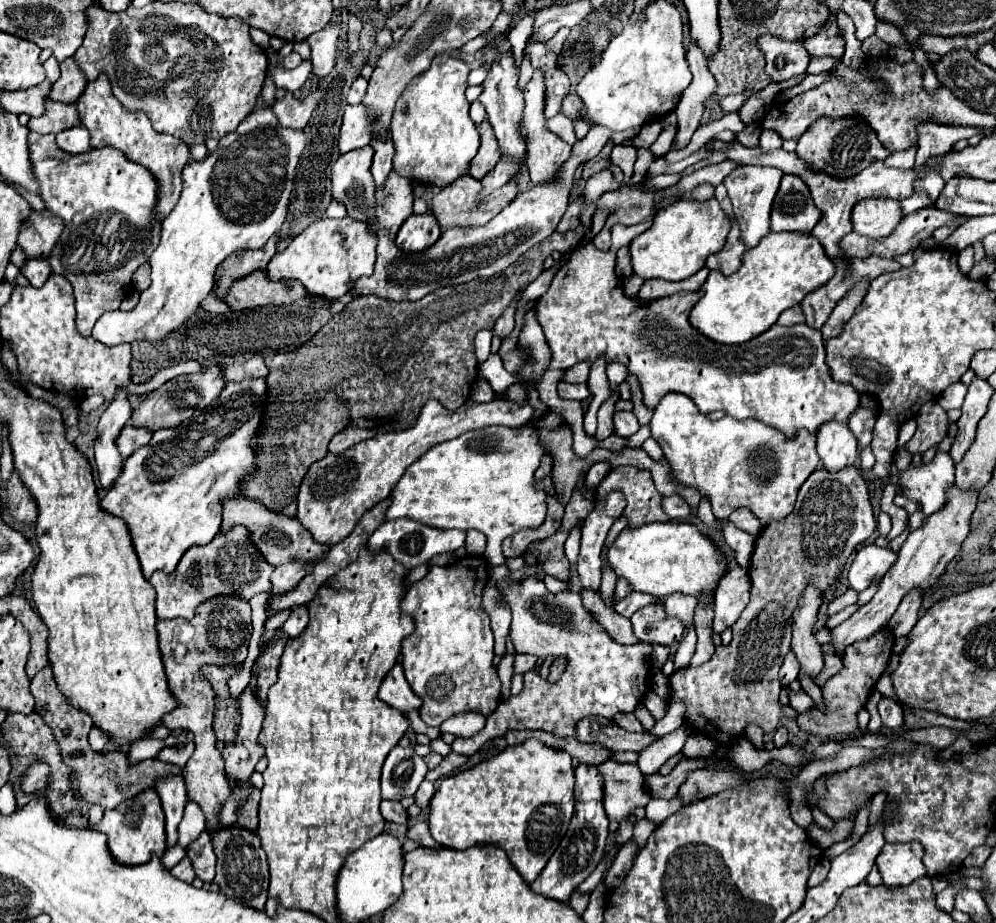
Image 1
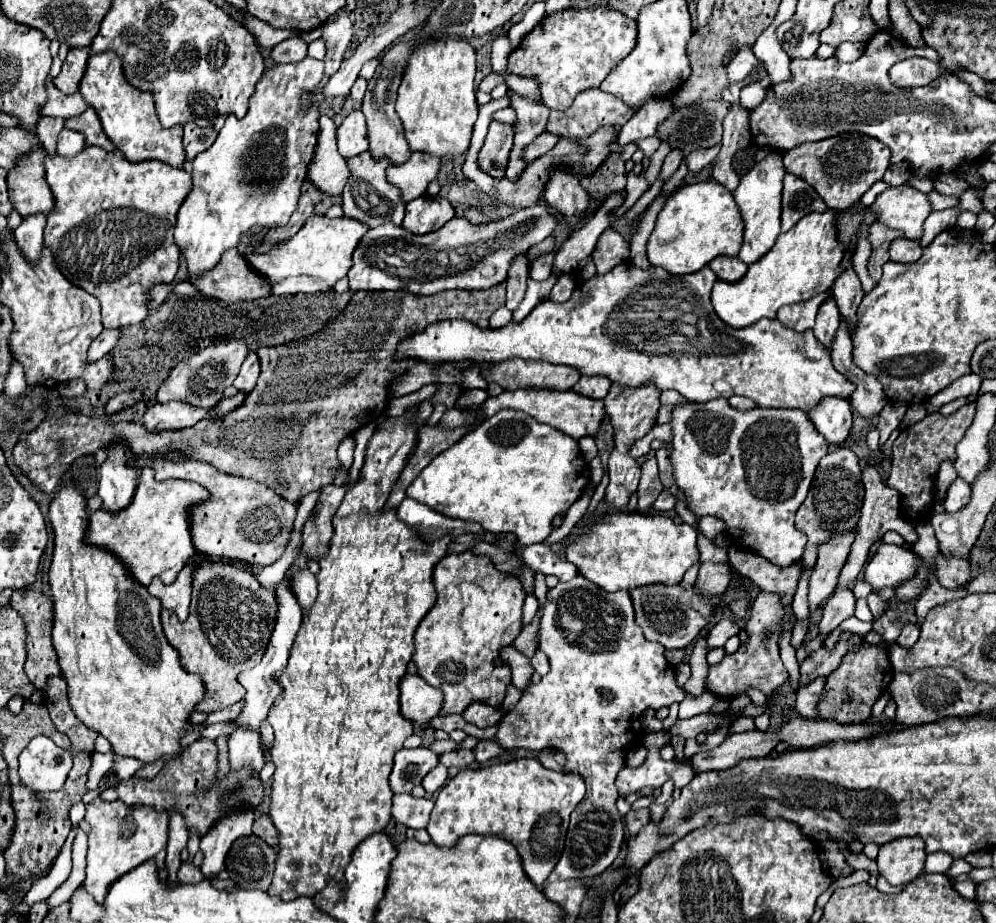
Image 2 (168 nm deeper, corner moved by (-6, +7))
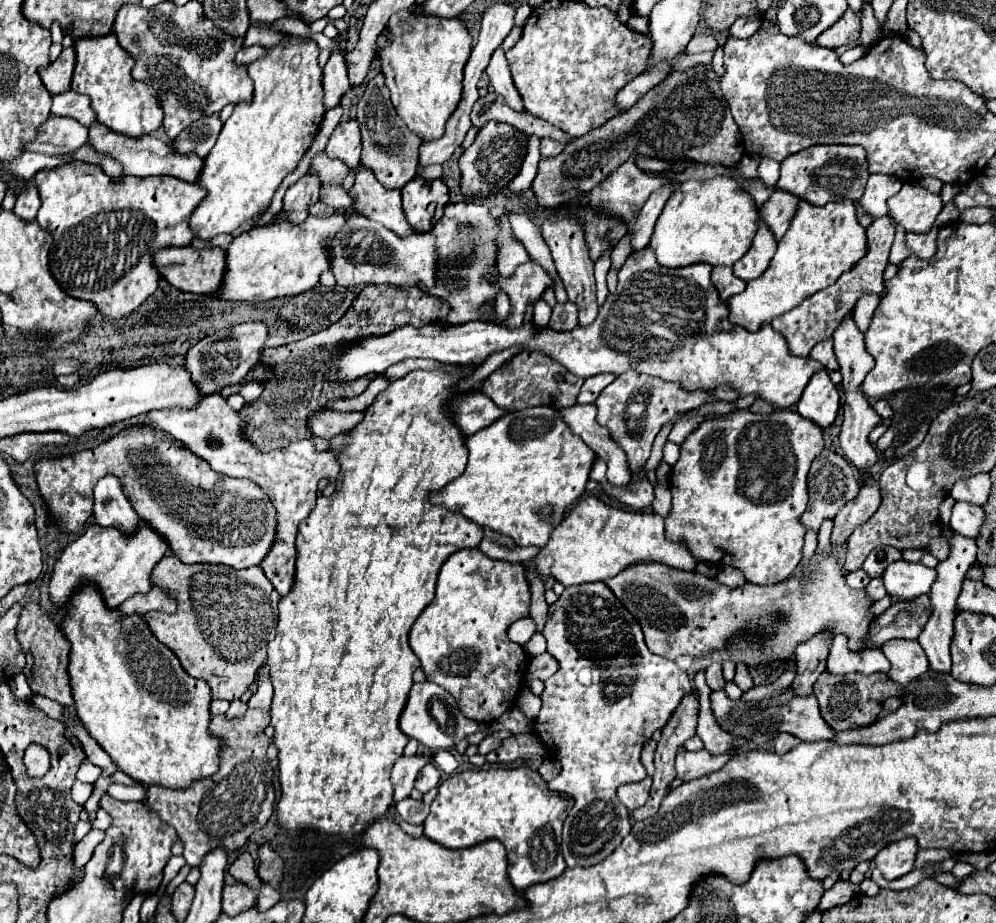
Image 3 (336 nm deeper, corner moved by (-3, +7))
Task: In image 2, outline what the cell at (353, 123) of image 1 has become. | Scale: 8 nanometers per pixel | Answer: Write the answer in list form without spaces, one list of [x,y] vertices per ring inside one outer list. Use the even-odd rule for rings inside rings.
[[[361,109],[351,111],[341,127],[337,129],[337,141],[339,141],[339,153],[349,159],[367,149],[367,127]]]

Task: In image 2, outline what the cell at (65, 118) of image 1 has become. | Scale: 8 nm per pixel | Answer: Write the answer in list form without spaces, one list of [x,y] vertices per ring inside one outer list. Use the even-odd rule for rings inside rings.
[[[87,107],[87,111],[83,111],[83,115],[77,115],[75,119],[67,119],[65,127],[77,129],[81,133],[85,133],[87,145],[99,145],[107,151],[113,151],[113,143],[107,139],[107,135],[103,135],[103,127],[99,123],[99,117],[95,115],[95,111],[91,107]]]

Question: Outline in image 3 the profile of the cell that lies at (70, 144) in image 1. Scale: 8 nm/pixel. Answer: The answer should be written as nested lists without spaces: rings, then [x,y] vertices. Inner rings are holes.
[[[50,115],[46,123],[40,125],[38,139],[26,143],[24,149],[38,151],[38,153],[70,153],[88,143],[88,129],[80,125],[76,119],[70,117],[56,117]]]

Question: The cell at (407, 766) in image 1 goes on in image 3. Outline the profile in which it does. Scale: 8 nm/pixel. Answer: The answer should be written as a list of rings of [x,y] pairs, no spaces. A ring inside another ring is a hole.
[[[424,755],[398,759],[398,763],[392,767],[392,785],[394,785],[396,803],[404,797],[410,797],[410,791],[414,789],[414,779],[426,763],[428,763],[428,757],[424,757]]]

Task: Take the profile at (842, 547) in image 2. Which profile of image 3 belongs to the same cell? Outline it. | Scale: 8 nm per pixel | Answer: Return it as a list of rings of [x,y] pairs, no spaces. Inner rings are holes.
[[[864,485],[856,499],[848,501],[842,511],[834,517],[834,531],[832,531],[832,543],[834,545],[846,545],[852,527],[858,527],[864,523],[870,515],[876,513],[876,509],[882,503],[882,491],[878,485]]]

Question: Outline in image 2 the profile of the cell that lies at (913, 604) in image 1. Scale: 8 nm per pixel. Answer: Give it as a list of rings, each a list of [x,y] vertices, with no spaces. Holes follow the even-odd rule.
[[[907,623],[907,627],[903,627],[897,643],[903,647],[911,647],[917,639],[919,639],[919,627],[915,623]]]

